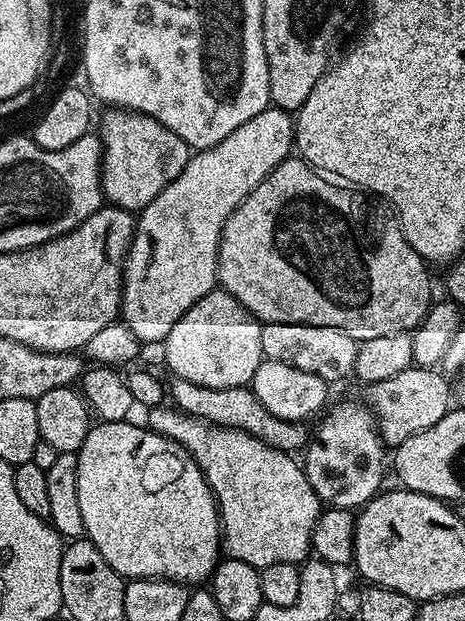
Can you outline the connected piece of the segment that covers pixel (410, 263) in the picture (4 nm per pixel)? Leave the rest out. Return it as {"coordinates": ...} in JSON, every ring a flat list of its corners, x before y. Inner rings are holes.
{"coordinates":[[291,156,285,158,268,176,264,176,262,183,234,209,232,216,228,216,218,245,217,285,233,296,259,323,308,324,320,328,340,328,340,332,348,332,348,336,352,336,355,342,360,343,376,340,376,336,405,334,421,325,422,319,432,305,430,274,426,270,429,270,427,263,410,247,393,209,385,201,367,196,361,189,339,184,323,176,301,156]]}

